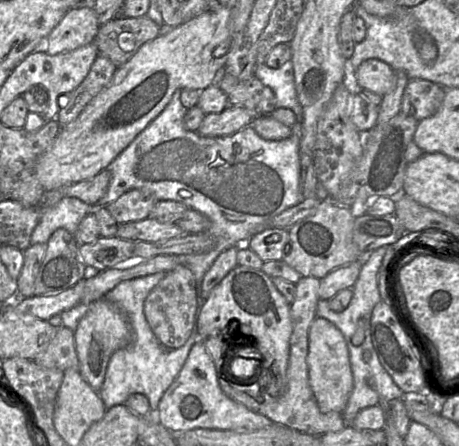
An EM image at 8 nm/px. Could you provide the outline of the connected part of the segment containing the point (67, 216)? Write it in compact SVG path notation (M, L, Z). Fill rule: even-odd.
M62 198L55 205L42 210L40 221L31 235L31 244L46 244L51 235L60 228L66 229L75 237L80 222L93 210L93 205L78 198Z

